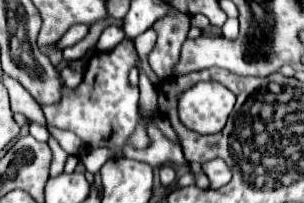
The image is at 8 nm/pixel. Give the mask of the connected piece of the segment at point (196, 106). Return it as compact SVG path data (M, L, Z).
M199 82L185 90L177 102L177 114L183 126L197 134L221 132L231 110L235 94L219 82Z

